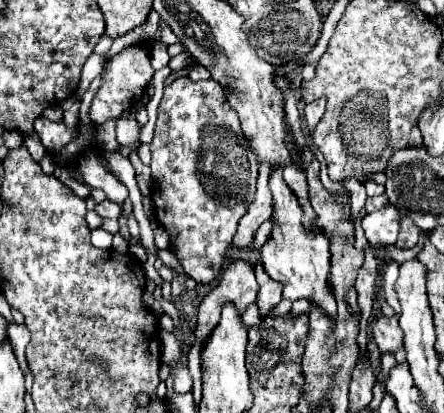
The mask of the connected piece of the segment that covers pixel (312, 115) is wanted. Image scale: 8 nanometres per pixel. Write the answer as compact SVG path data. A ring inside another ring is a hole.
M326 98L314 100L314 102L310 102L310 104L304 106L304 118L306 118L308 130L314 130L314 126L318 124L318 120L320 120L322 114L324 114L324 108L326 108Z

